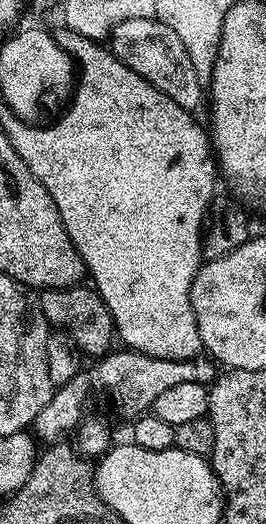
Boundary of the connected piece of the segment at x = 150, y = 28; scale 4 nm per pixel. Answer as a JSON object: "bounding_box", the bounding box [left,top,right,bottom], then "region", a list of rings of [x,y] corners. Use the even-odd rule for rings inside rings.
{"bounding_box":[107,18,203,112],"region":[[[131,18],[114,26],[107,44],[118,60],[123,61],[132,72],[151,82],[151,86],[167,94],[167,98],[179,102],[179,106],[189,112],[198,111],[201,96],[203,100],[203,81],[195,74],[195,66],[191,66],[187,46],[183,46],[179,34],[175,34],[171,26],[156,18]]]}

